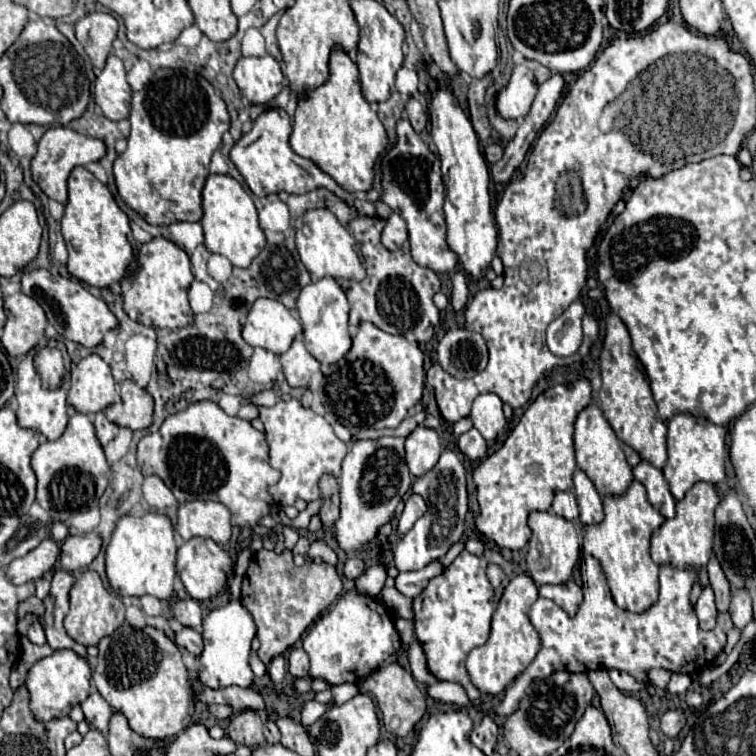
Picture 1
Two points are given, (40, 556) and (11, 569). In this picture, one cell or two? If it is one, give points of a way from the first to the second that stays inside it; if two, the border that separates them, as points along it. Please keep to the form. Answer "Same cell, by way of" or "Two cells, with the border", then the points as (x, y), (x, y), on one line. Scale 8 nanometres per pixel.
Same cell, by way of (34, 565)

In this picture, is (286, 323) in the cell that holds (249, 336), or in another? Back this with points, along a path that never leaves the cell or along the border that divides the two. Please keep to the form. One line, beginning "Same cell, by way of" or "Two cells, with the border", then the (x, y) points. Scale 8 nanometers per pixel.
Same cell, by way of (267, 328)

